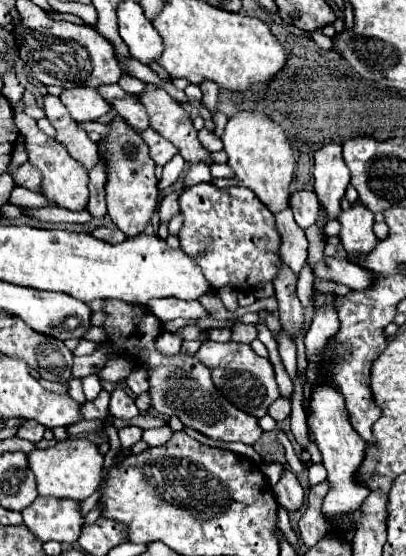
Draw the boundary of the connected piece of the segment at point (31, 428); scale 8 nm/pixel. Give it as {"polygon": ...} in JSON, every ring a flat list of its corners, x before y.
{"polygon":[[30,420,26,426,22,426,22,428,16,432,16,436,18,436,18,438,24,438,24,440,30,440,30,442,40,442,44,430,46,430,46,426]]}

